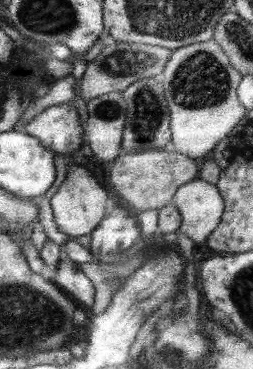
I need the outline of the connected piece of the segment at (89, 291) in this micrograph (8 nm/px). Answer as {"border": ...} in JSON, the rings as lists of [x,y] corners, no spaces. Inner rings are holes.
{"border":[[[71,260],[60,261],[54,271],[54,277],[51,281],[67,292],[69,298],[73,300],[78,307],[88,310],[93,306],[95,298],[95,285],[87,277],[77,263]]]}

